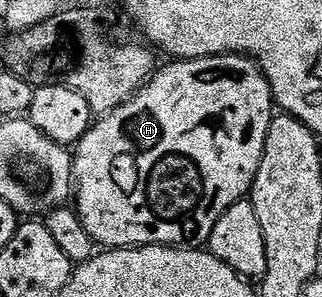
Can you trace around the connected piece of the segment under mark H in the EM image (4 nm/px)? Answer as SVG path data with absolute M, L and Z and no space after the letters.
M218 54L215 58L187 58L174 60L147 81L146 85L117 110L99 117L90 130L76 143L72 150L74 159L74 185L76 187L76 213L82 227L102 248L129 248L132 246L176 246L179 248L202 248L212 236L212 228L220 216L232 204L243 201L249 195L264 156L264 140L268 140L270 121L276 117L276 103L270 85L258 63L241 54Z

